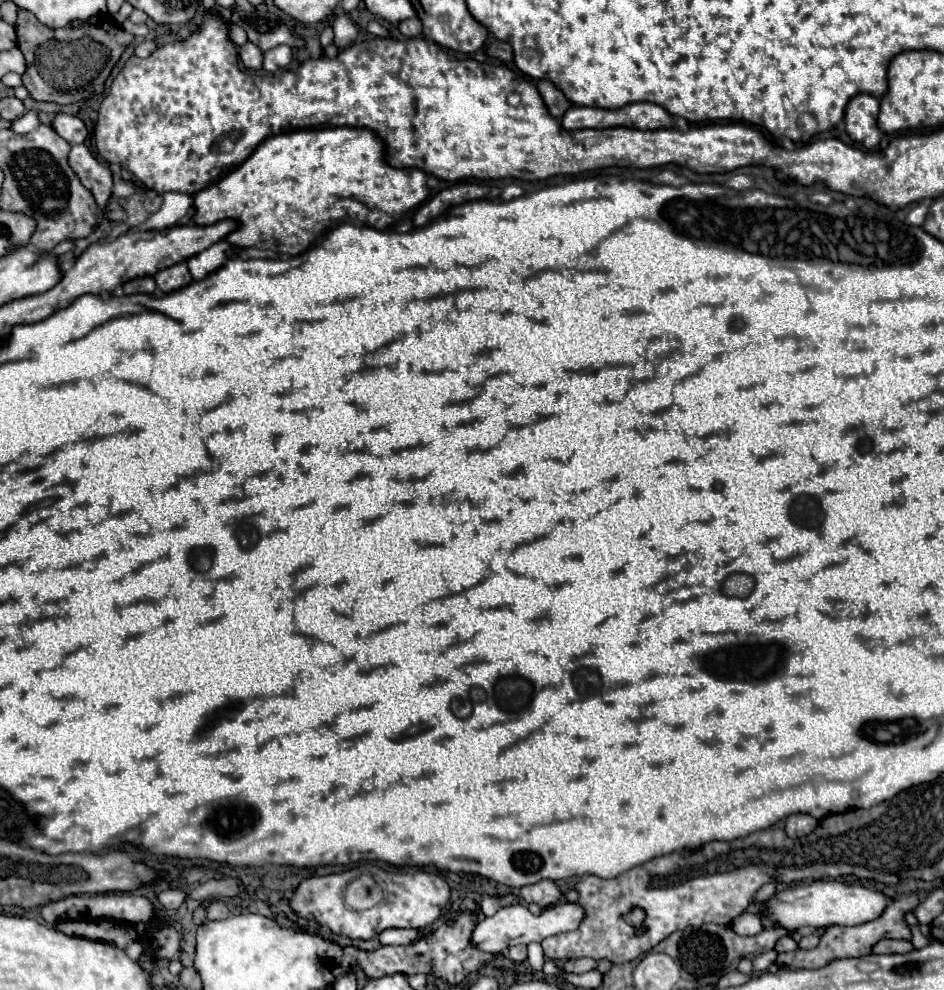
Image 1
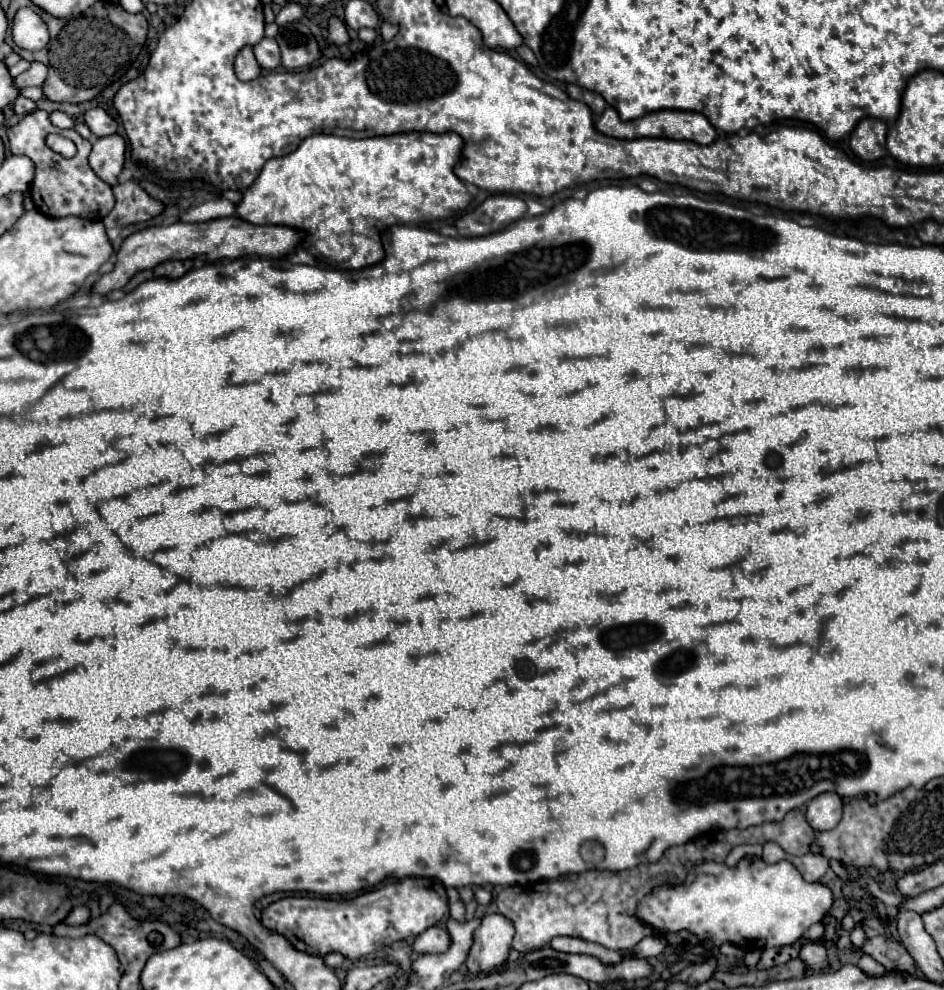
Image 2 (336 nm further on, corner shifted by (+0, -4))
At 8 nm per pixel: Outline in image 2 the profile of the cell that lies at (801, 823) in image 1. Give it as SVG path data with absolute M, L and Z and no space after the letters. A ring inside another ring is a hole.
M822 793L806 807L806 821L814 831L828 831L838 825L842 817L842 799L836 793Z

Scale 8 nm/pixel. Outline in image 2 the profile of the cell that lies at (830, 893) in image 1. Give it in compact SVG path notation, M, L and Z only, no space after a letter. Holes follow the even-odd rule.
M740 861L736 867L726 867L724 863L700 865L700 869L692 873L692 881L688 881L684 889L668 889L668 885L664 885L664 889L656 889L652 897L644 897L644 901L640 901L638 913L642 921L656 925L656 929L688 929L706 943L722 945L730 941L748 951L796 943L804 937L810 925L820 923L830 913L832 903L834 895L826 885L806 883L796 871L796 867L788 861L780 861L776 865L764 865L764 861L754 861L752 865L748 865L748 861Z

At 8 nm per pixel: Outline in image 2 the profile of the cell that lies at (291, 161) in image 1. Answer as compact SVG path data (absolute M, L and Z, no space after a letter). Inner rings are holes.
M410 131L410 133L394 133L394 135L382 135L382 137L370 137L370 139L348 139L348 137L336 137L336 135L310 135L306 137L296 151L284 155L284 157L274 157L266 161L262 167L258 179L244 191L242 201L236 205L236 215L248 223L254 225L284 225L290 229L298 229L304 233L302 245L306 251L318 261L320 267L332 267L332 269L362 269L368 265L378 263L384 257L382 241L380 241L380 231L390 227L390 225L406 225L406 223L422 223L422 221L432 221L432 219L446 219L450 215L460 215L468 203L472 201L472 195L466 191L464 183L454 175L452 167L460 159L460 149L462 149L462 137L456 133L428 133L428 131Z

